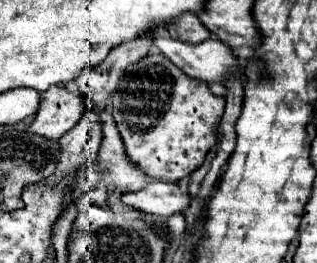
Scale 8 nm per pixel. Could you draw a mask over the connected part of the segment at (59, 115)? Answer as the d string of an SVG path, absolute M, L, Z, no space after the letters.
M50 87L40 93L40 109L30 123L28 131L52 141L58 141L66 131L70 131L82 117L84 103L80 95L68 93L64 87Z

